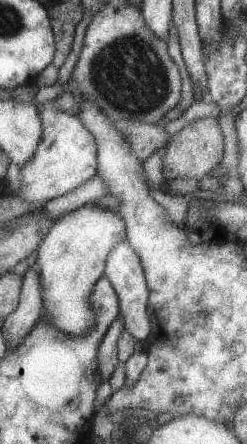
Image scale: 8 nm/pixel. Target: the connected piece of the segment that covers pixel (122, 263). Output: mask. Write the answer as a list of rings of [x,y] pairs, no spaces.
[[[127,239],[119,242],[107,256],[105,264],[106,278],[114,287],[119,300],[120,315],[122,315],[125,329],[137,340],[144,342],[150,336],[151,322],[147,313],[149,290],[147,280],[138,255],[130,248]]]

